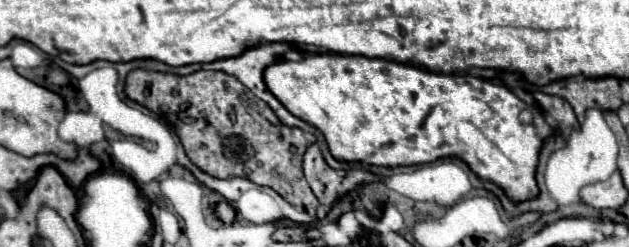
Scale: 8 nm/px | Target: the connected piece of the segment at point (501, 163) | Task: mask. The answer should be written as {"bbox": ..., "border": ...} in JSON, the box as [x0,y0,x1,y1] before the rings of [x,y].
{"bbox":[264,53,554,201],"border":[[[302,53],[298,61],[272,63],[264,71],[270,93],[296,117],[314,125],[326,137],[330,153],[338,161],[360,161],[370,165],[424,165],[454,155],[464,159],[480,177],[500,185],[514,201],[530,199],[538,193],[534,173],[542,141],[554,133],[542,113],[520,101],[508,87],[472,75],[440,75],[396,61],[370,59],[338,53]]]}

